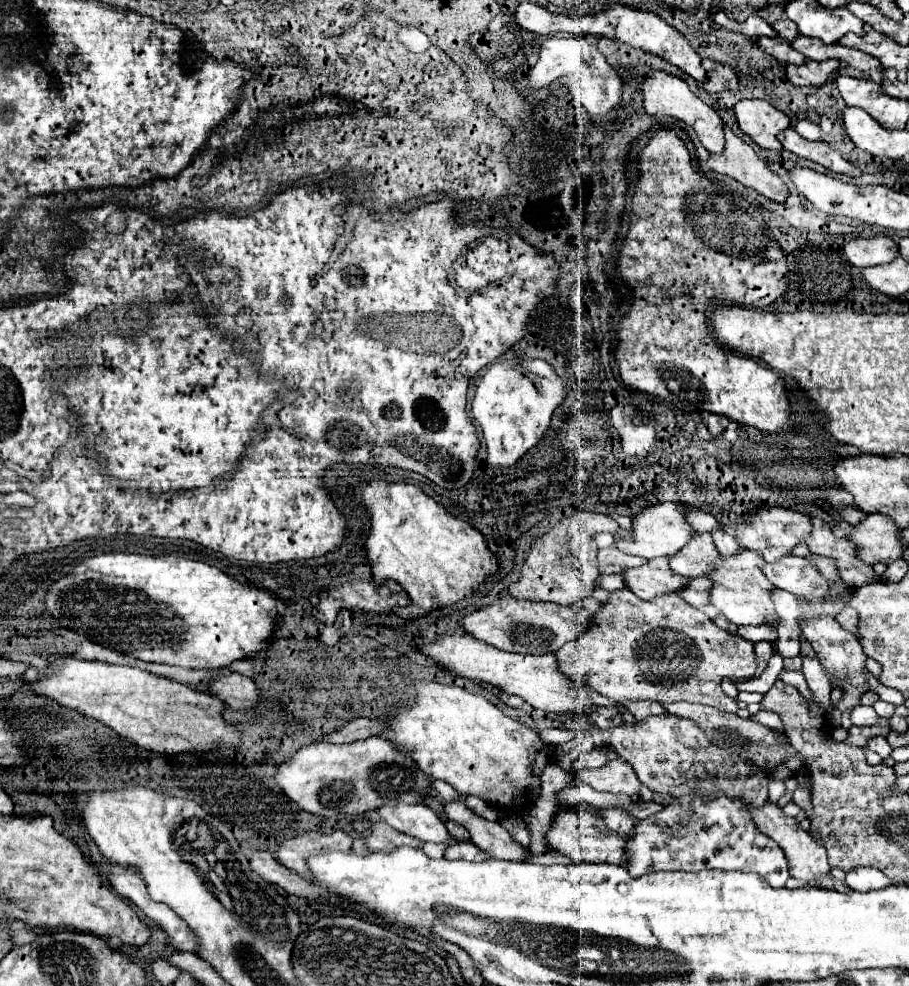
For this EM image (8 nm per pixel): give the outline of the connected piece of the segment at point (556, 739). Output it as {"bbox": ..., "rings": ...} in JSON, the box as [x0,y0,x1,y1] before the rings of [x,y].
{"bbox":[539,729,577,747],"rings":[[[543,729],[543,731],[539,731],[539,737],[543,743],[557,747],[557,745],[563,745],[563,743],[575,739],[577,731],[573,731],[573,729]]]}

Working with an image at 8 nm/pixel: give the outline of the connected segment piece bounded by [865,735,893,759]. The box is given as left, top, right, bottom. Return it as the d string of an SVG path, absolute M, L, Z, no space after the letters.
M877 735L877 737L871 737L869 741L867 741L867 745L865 745L869 751L873 751L873 753L879 753L883 759L885 757L889 757L891 755L891 745L889 745L889 741L883 737L883 735Z

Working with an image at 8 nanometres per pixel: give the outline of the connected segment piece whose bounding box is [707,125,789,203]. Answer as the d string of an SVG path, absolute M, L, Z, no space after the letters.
M723 125L723 131L725 149L721 155L709 155L707 165L717 173L733 177L745 187L759 191L761 195L783 203L789 195L785 183L767 169L765 159L759 159L751 145L743 143L727 125Z

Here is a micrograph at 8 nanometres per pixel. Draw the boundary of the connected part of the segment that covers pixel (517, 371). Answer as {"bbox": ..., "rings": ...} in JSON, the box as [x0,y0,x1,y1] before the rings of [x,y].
{"bbox":[473,359,565,465],"rings":[[[541,359],[527,361],[499,361],[489,365],[487,373],[479,379],[475,399],[473,399],[473,419],[479,423],[485,443],[487,443],[487,463],[489,465],[515,465],[531,447],[541,441],[541,437],[549,429],[549,421],[553,411],[563,403],[565,395],[561,395],[563,379],[555,373],[555,369]]]}

